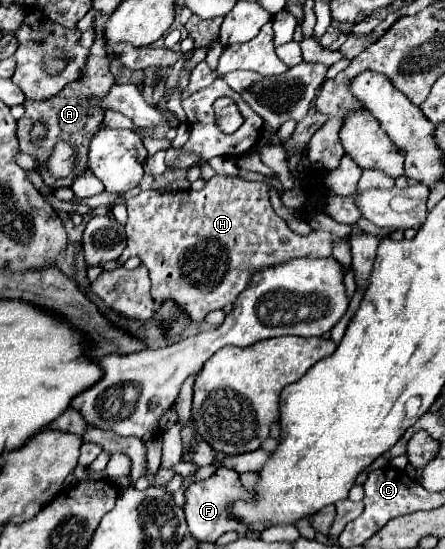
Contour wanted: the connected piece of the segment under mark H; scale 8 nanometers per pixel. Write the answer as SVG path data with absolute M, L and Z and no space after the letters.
M222 174L212 176L200 192L178 190L160 194L158 190L146 190L140 192L138 196L128 198L126 206L128 206L126 222L128 244L120 260L124 262L124 256L138 256L150 272L152 298L158 304L162 304L164 300L172 300L192 320L204 320L208 312L224 308L226 304L234 304L238 294L250 284L252 276L258 270L300 256L312 258L330 256L332 242L338 240L338 236L330 232L310 232L306 236L294 234L288 228L288 224L280 216L276 216L270 204L268 186L264 182L246 182L242 178L230 178Z

